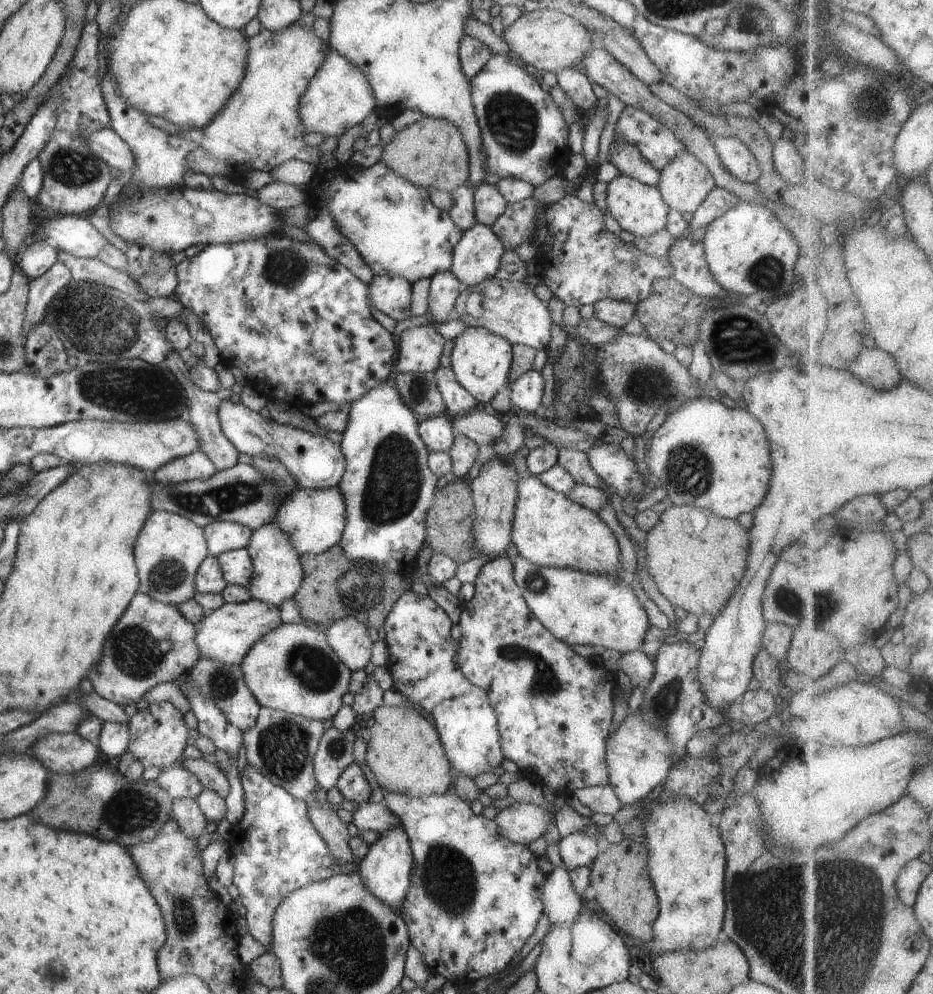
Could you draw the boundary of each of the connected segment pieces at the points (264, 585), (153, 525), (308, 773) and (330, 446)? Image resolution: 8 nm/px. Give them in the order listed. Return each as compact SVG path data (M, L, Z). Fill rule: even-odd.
M272 521L252 531L245 549L249 552L253 562L253 577L247 586L251 595L254 599L276 605L280 609L286 598L293 598L297 593L304 578L300 554L294 548L289 534L283 531L278 523Z
M152 511L136 539L133 553L140 581L138 591L167 605L178 606L194 599L196 571L209 555L203 527L176 513Z
M261 707L254 726L243 732L247 763L259 769L268 780L282 787L294 798L310 800L312 792L318 786L314 774L313 756L324 731L322 721Z
M229 400L219 406L218 416L222 432L232 442L238 452L252 457L268 457L281 462L295 478L297 486L305 489L329 489L336 486L343 477L346 459L340 445L324 434L314 434L310 430L283 425L274 419L263 418L260 413L251 411L244 405Z

